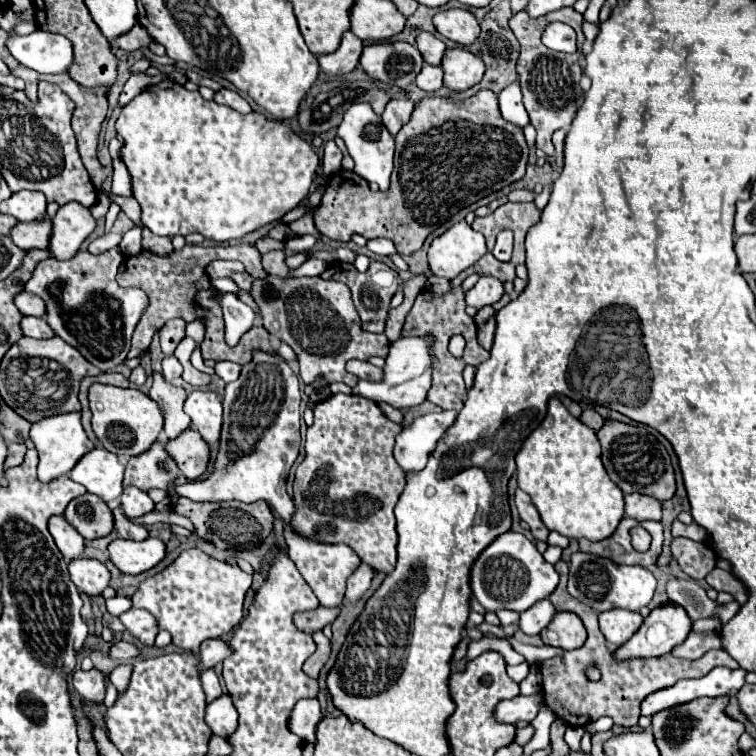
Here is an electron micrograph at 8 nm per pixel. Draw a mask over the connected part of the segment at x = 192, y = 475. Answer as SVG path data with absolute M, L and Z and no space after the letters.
M189 427L179 437L169 439L165 443L165 449L187 479L197 479L205 473L209 461L209 447L195 429Z

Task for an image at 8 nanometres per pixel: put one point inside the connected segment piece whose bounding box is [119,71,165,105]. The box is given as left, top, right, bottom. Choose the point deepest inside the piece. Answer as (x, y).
(137, 82)

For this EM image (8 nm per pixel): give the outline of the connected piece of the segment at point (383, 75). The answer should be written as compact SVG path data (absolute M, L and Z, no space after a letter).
M373 43L363 49L359 65L369 77L385 85L407 87L419 75L423 57L409 43Z

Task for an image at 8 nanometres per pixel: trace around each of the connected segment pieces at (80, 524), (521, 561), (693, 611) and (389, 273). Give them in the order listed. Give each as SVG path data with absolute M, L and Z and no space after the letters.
M85 493L73 499L65 509L65 519L85 539L97 539L109 535L113 529L113 515L103 499Z
M507 531L499 535L489 547L481 551L471 567L471 591L475 599L487 611L511 609L511 611L525 611L533 603L549 597L559 583L559 573L545 557L537 551L535 543L529 541L523 533Z
M671 579L667 583L667 595L669 595L669 601L675 605L681 605L693 621L703 617L717 617L725 625L740 609L737 601L725 603L725 605L711 601L705 589L693 579L685 579L685 581Z
M333 261L321 273L321 277L323 279L335 279L335 281L349 285L349 289L353 293L355 309L359 311L359 317L361 317L365 331L371 331L371 333L383 333L385 331L385 321L387 321L387 315L389 315L389 303L391 303L391 297L395 295L397 287L399 287L399 275L397 275L395 269L391 269L389 265L385 265L381 261L371 261L369 269L365 273L359 273L351 263Z

